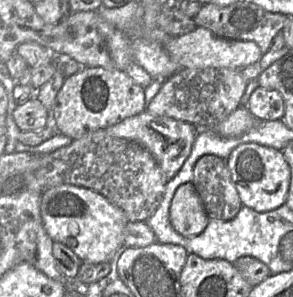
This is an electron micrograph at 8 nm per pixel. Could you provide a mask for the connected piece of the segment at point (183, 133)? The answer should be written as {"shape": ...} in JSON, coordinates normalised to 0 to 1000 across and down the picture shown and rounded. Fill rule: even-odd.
{"shape":[[[498,370],[358,431],[369,451],[454,475],[505,505],[539,549],[567,609],[584,606],[648,522],[662,471],[679,444],[662,421],[590,397],[536,391]]]}

